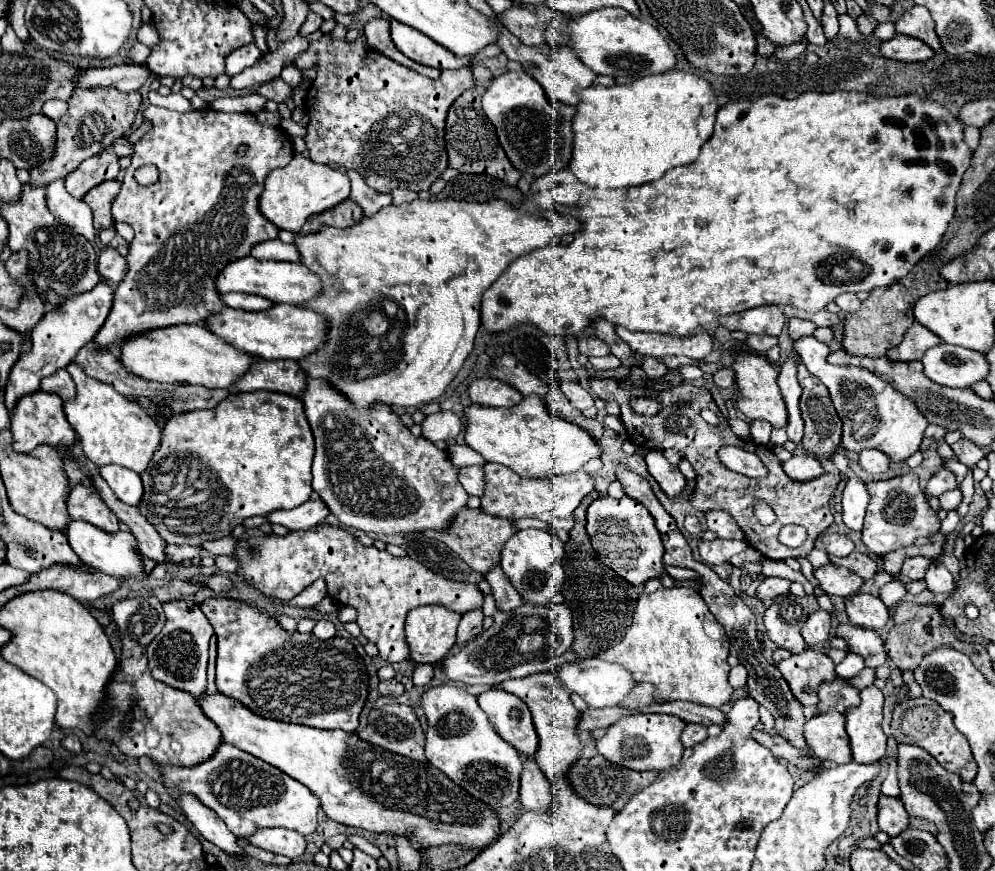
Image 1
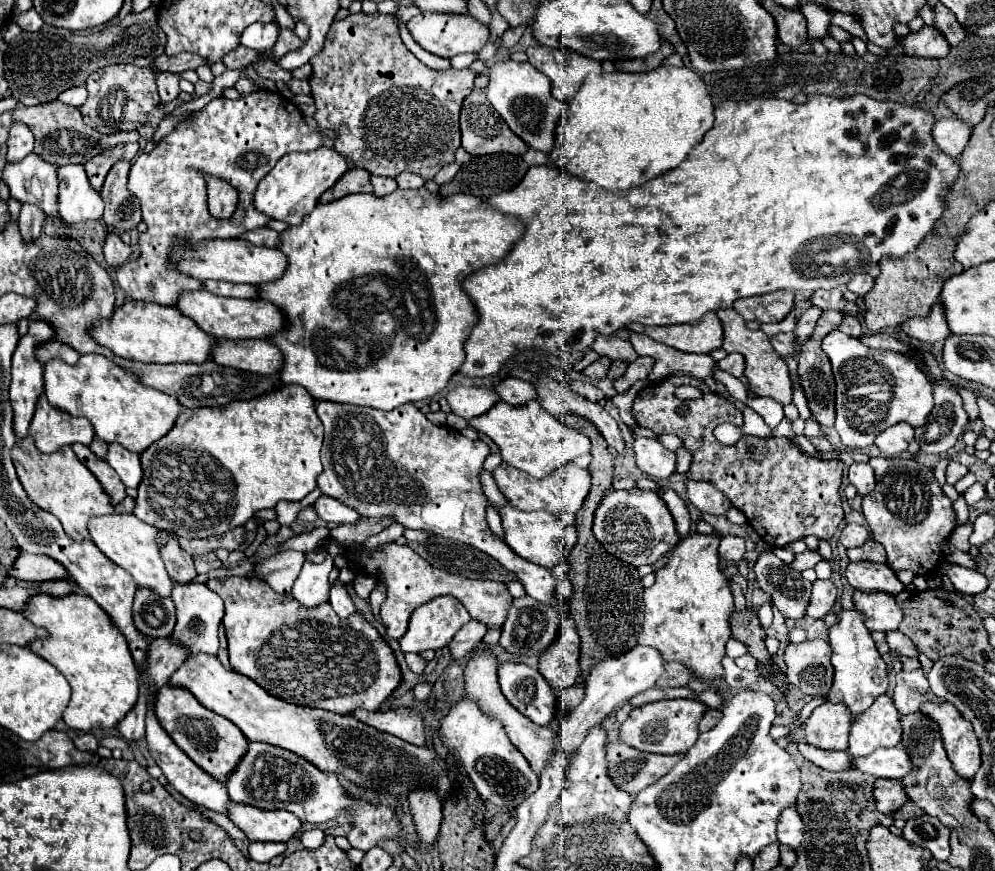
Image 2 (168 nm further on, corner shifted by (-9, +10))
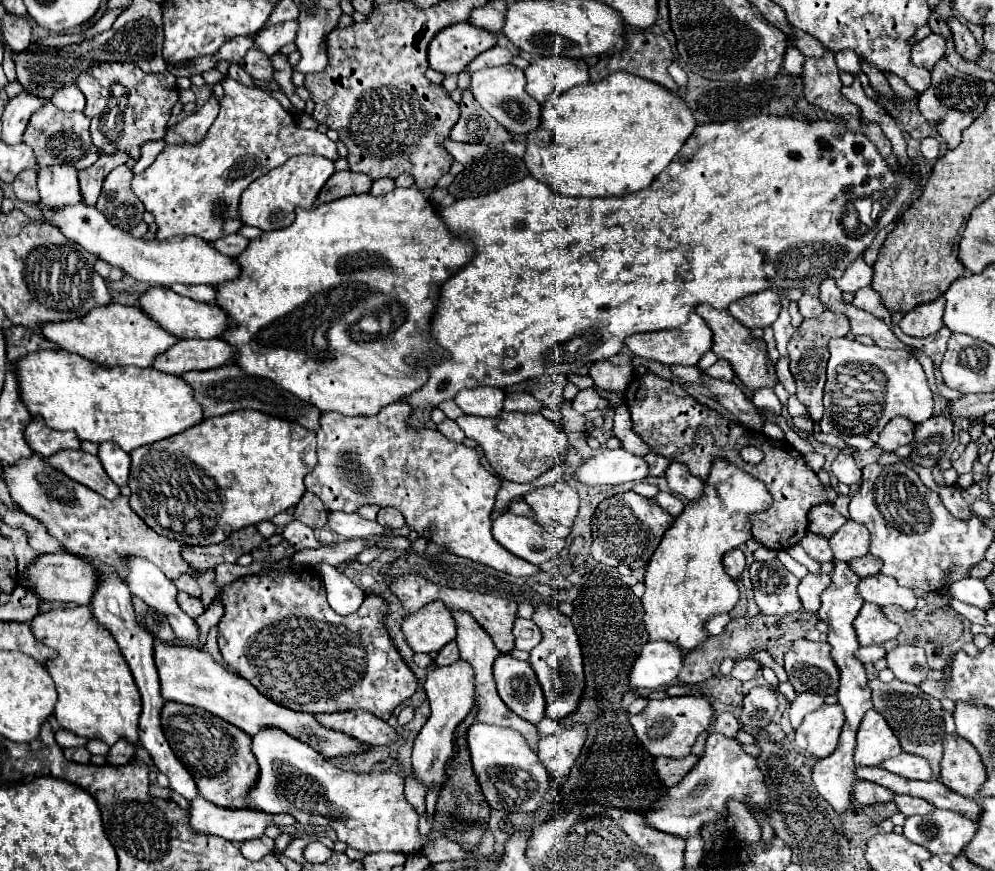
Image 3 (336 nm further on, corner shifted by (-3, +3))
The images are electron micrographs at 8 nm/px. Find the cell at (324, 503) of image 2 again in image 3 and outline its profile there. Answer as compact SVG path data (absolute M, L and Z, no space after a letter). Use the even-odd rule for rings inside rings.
M329 512L327 526L345 538L367 538L371 534L381 534L387 530L377 522L369 522L363 520L359 514L347 514L347 512Z

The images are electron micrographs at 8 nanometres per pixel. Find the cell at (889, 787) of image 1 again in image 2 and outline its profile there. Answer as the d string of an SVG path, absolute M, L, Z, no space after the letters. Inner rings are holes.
M921 669L917 671L899 671L897 675L897 685L895 685L895 693L893 693L893 701L895 707L899 709L899 715L907 715L907 713L915 713L923 701L937 701L937 703L945 703L947 699L937 697L927 683L927 677L923 675Z

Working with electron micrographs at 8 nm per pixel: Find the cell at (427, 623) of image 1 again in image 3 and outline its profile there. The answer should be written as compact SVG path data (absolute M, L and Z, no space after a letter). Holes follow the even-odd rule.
M439 600L423 606L419 612L403 620L401 630L413 652L427 654L439 652L447 642L455 638L457 632L451 610Z

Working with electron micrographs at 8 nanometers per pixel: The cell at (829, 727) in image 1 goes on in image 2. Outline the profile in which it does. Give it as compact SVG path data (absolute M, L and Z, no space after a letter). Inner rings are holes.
M825 701L819 705L803 723L805 741L813 747L827 749L827 751L845 751L847 737L849 737L851 717L849 709L841 703Z

